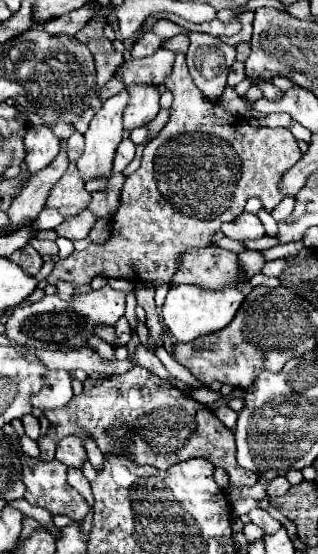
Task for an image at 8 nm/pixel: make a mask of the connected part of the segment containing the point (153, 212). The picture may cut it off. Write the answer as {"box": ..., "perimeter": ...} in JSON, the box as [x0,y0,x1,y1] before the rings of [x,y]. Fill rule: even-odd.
{"box":[47,53,301,285],"perimeter":[[[177,53],[165,87],[175,97],[171,117],[159,135],[145,145],[141,167],[125,179],[111,237],[103,245],[89,243],[87,249],[59,259],[47,283],[53,285],[63,279],[75,285],[89,285],[97,275],[145,279],[155,285],[169,283],[177,267],[177,255],[183,251],[183,241],[189,247],[209,245],[211,235],[223,223],[243,213],[249,197],[261,199],[265,211],[273,211],[281,203],[279,179],[301,159],[291,131],[255,127],[245,117],[227,113],[219,101],[205,99],[189,75],[183,53]]]}

